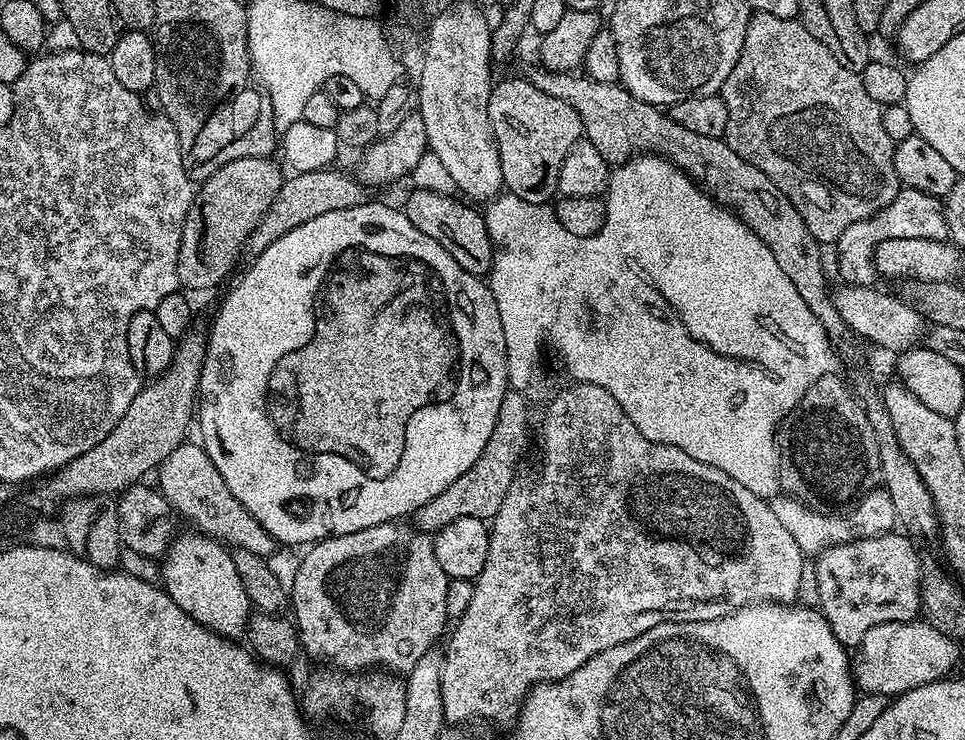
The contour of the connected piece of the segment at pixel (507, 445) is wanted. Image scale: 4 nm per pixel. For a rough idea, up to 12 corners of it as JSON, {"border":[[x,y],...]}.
{"border":[[504,393],[474,466],[411,513],[435,534],[458,518],[488,522],[517,483],[528,400]]}

